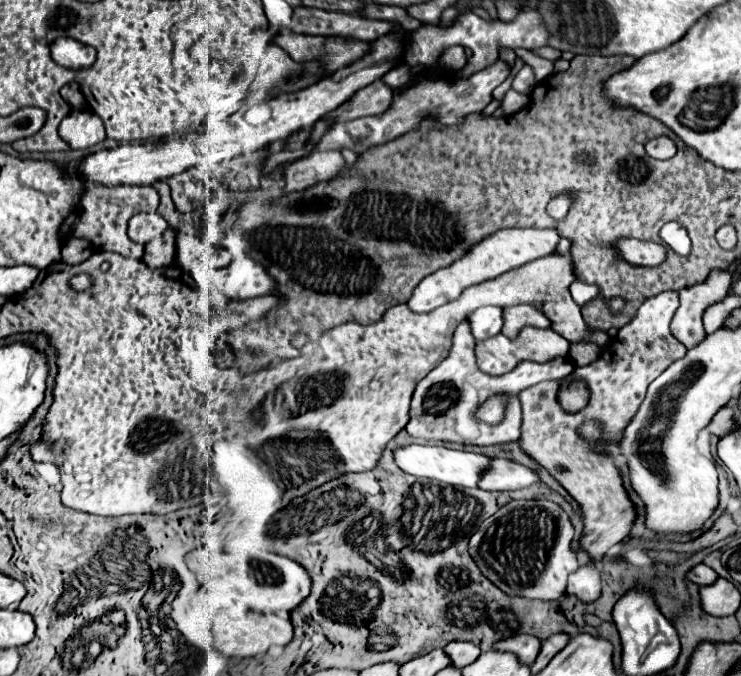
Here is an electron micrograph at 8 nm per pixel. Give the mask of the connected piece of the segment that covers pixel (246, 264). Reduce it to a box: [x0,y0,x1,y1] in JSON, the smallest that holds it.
[217,256,275,300]

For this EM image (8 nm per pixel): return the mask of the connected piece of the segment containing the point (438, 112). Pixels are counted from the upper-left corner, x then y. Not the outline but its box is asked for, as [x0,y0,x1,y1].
[315,60,511,152]

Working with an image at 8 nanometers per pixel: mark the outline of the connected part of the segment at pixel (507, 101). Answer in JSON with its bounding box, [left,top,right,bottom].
[501,90,529,114]

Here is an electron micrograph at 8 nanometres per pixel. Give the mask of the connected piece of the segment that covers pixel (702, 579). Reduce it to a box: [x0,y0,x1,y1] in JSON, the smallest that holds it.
[687,564,719,586]

